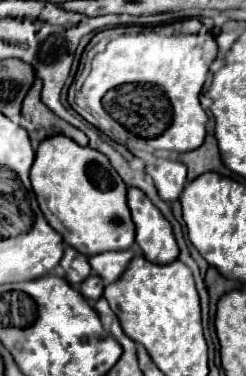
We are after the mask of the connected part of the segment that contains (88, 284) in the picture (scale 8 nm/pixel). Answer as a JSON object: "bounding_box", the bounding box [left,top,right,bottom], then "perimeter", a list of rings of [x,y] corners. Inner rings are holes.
{"bounding_box":[81,275,105,301],"perimeter":[[[89,275],[89,279],[81,283],[81,293],[89,301],[97,301],[103,295],[103,289],[105,289],[105,283],[97,275]]]}

